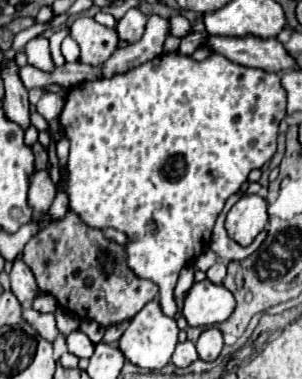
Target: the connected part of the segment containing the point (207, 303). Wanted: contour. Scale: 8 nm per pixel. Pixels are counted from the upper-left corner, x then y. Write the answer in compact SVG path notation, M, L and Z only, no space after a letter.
M209 279L193 283L185 297L183 315L189 327L213 327L231 317L235 309L233 295L223 285L213 285Z

